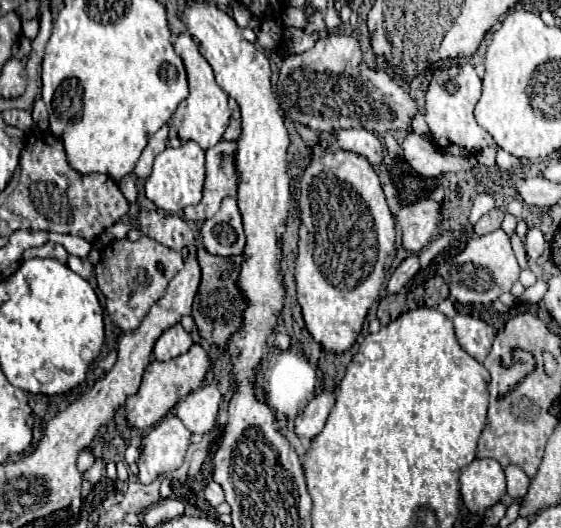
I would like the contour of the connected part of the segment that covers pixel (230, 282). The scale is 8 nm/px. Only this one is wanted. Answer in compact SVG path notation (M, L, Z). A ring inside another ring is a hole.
M203 247L197 249L197 261L201 265L201 285L197 291L197 299L193 301L193 321L201 339L219 351L227 349L227 341L241 331L243 327L243 311L247 307L245 295L237 287L237 277L241 271L243 257L217 257L207 253Z

